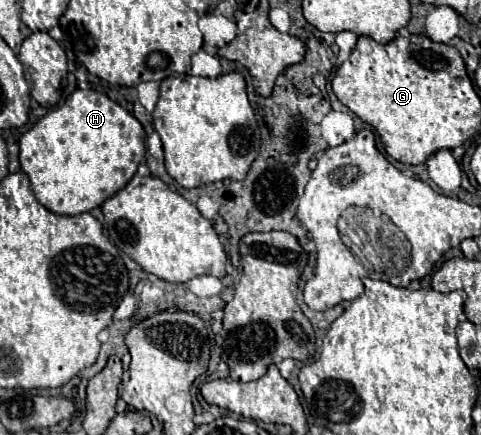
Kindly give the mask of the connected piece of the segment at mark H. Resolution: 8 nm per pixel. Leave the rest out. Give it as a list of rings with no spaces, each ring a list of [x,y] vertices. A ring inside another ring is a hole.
[[[76,89],[64,105],[50,110],[20,137],[20,165],[46,209],[58,215],[80,215],[126,187],[146,157],[144,139],[140,121],[116,101],[92,89]]]

